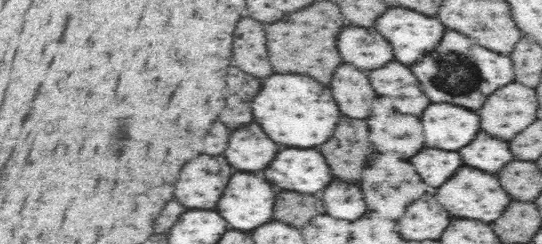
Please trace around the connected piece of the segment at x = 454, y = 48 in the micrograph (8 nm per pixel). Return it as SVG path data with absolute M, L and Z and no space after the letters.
M447 29L445 37L441 39L439 47L425 55L423 61L415 63L411 71L417 75L417 79L423 85L423 91L433 103L452 103L461 105L471 111L479 111L487 95L497 91L499 87L515 81L513 75L513 63L507 55L499 55L493 51L487 51L485 47L475 45L469 37Z

